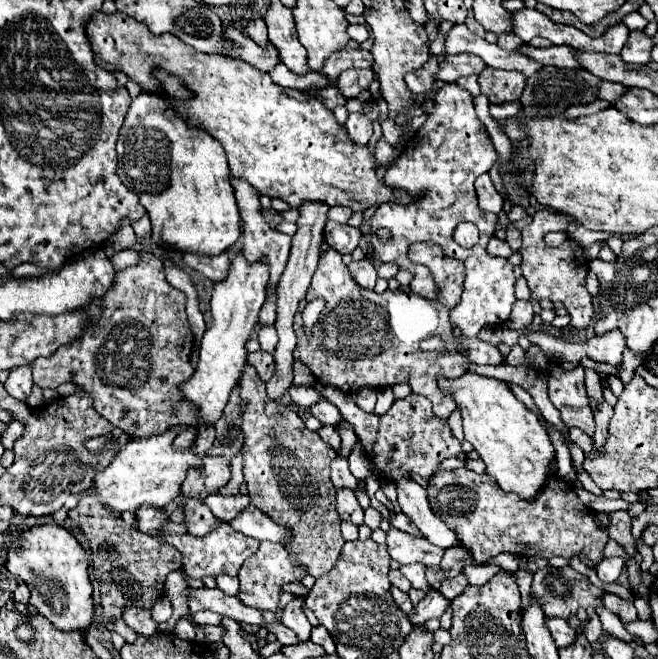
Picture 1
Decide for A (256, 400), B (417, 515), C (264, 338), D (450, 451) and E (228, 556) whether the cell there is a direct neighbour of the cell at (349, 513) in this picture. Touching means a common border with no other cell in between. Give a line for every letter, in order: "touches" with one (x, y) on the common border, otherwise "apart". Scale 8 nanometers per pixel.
A: touches (335, 506)
B: apart
C: apart
D: apart
E: apart

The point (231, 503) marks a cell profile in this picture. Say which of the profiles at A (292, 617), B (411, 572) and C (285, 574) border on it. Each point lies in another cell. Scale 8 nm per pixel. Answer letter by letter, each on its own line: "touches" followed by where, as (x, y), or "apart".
A: apart
B: apart
C: apart

